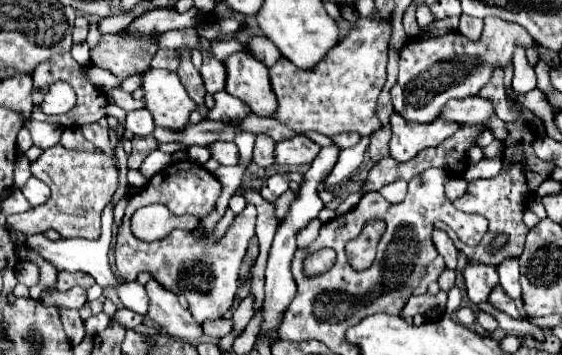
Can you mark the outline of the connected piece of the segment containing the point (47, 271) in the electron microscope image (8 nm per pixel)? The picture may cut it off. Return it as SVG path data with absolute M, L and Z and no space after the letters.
M25 244L25 248L27 248L27 260L39 266L39 284L35 284L31 288L31 298L39 300L41 292L55 290L55 282L57 282L59 270L51 262L45 262L45 258L41 258L37 252L33 252L33 248L29 248L27 244Z

